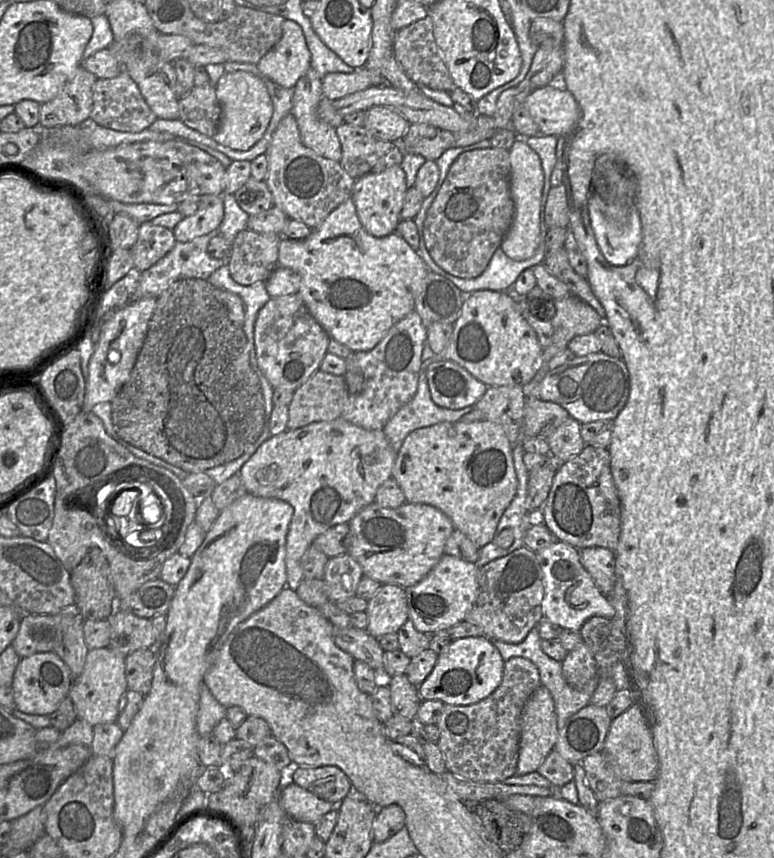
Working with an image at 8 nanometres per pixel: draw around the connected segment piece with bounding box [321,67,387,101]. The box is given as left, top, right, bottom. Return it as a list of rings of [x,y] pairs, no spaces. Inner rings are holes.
[[[365,67],[354,69],[352,73],[326,74],[321,82],[323,96],[333,101],[371,86],[387,86],[379,72],[370,72]]]

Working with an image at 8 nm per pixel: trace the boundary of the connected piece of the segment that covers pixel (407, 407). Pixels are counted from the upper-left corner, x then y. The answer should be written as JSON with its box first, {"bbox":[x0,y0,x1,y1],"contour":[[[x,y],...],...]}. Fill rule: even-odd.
{"bbox":[383,372,474,453],"contour":[[[421,372],[415,394],[388,420],[383,431],[397,453],[405,437],[413,430],[440,422],[458,421],[472,409],[474,405],[453,410],[435,404],[430,395],[427,378],[424,372]]]}

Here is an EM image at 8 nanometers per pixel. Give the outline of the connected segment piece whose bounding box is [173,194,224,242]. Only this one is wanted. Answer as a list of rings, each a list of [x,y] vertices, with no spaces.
[[[202,195],[196,212],[178,222],[173,233],[177,241],[187,242],[219,228],[223,218],[223,196]]]

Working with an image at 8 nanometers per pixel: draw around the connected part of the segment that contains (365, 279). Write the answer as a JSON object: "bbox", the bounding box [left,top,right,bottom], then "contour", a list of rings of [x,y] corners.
{"bbox":[278,197,430,352],"contour":[[[352,197],[336,207],[304,239],[281,237],[278,266],[290,268],[301,278],[298,294],[308,311],[324,328],[330,338],[352,352],[368,351],[387,334],[390,328],[414,309],[419,284],[430,271],[418,252],[397,232],[376,237],[362,226]]]}

